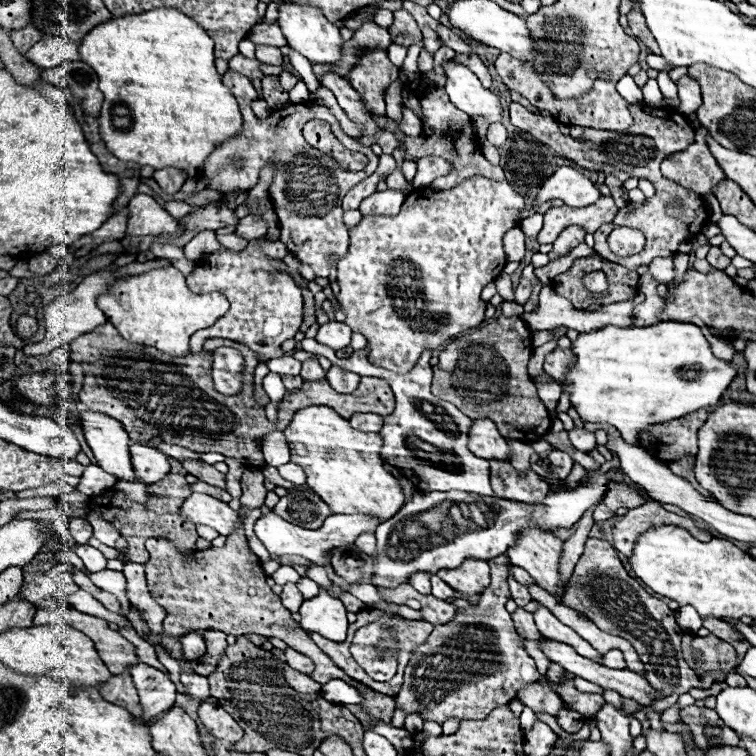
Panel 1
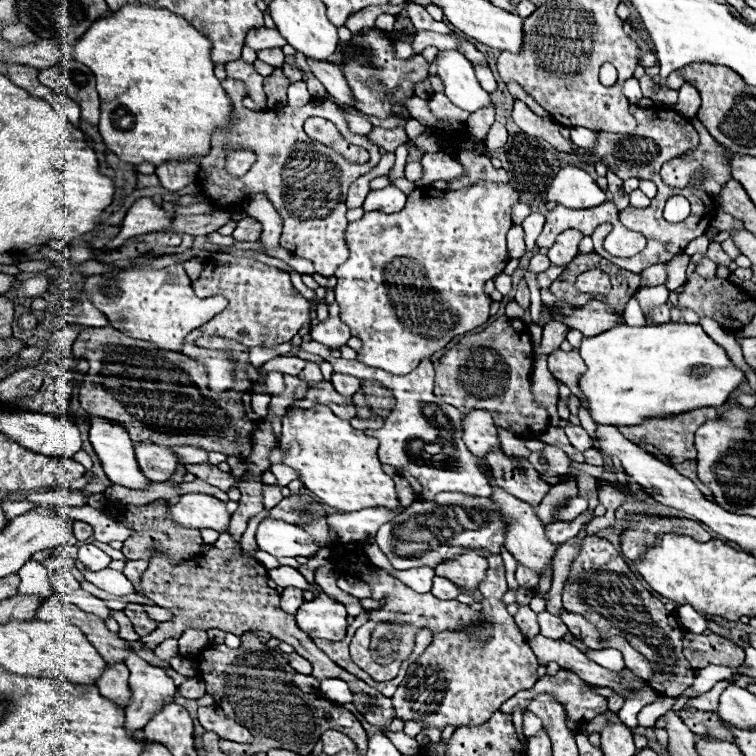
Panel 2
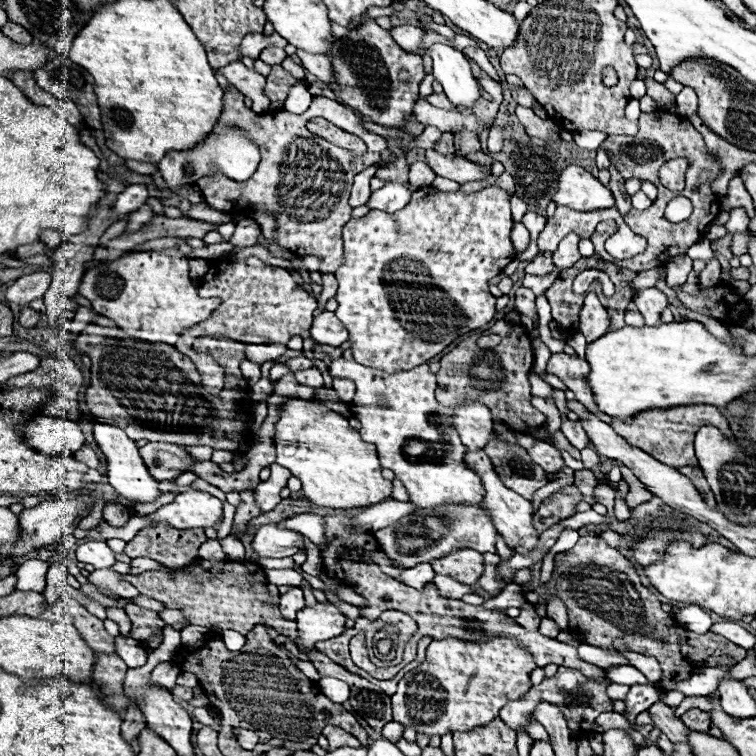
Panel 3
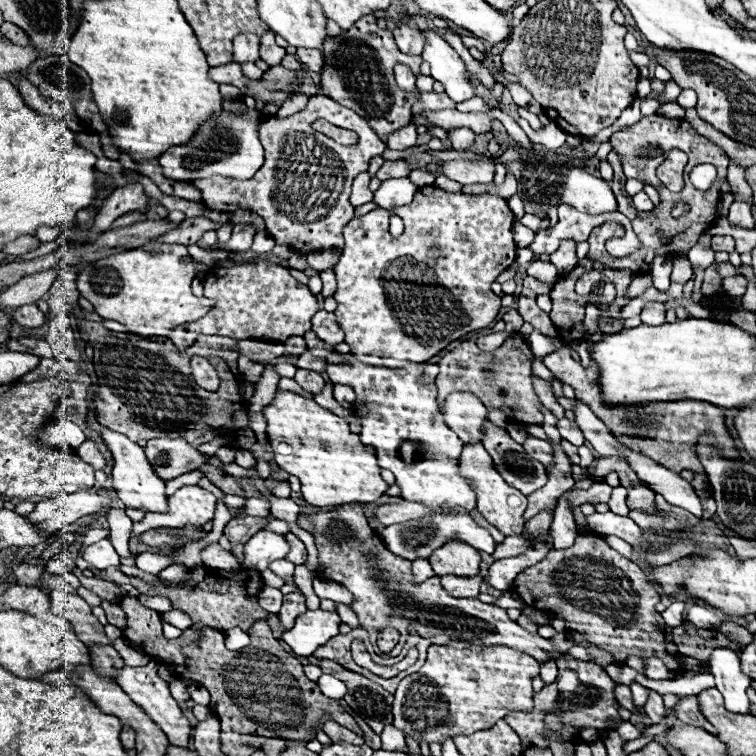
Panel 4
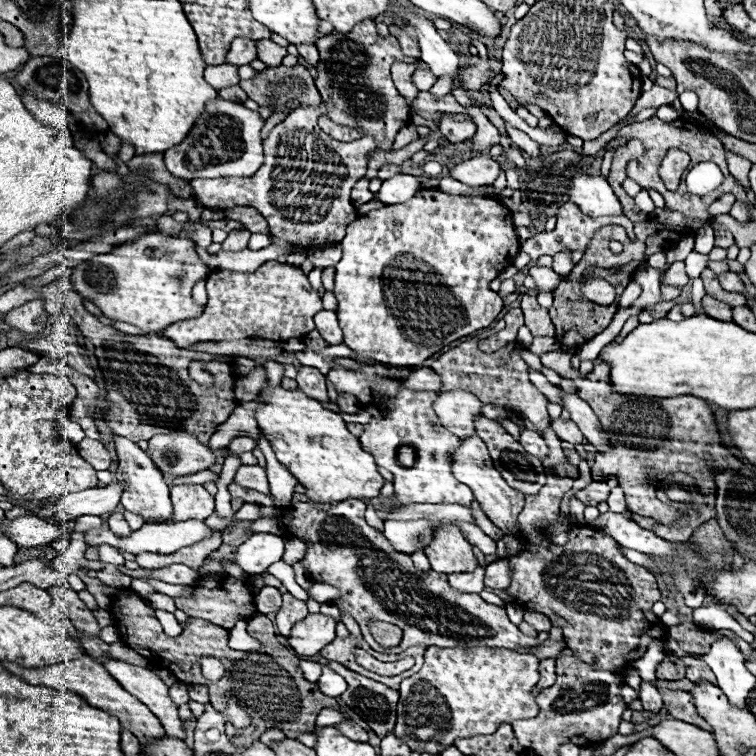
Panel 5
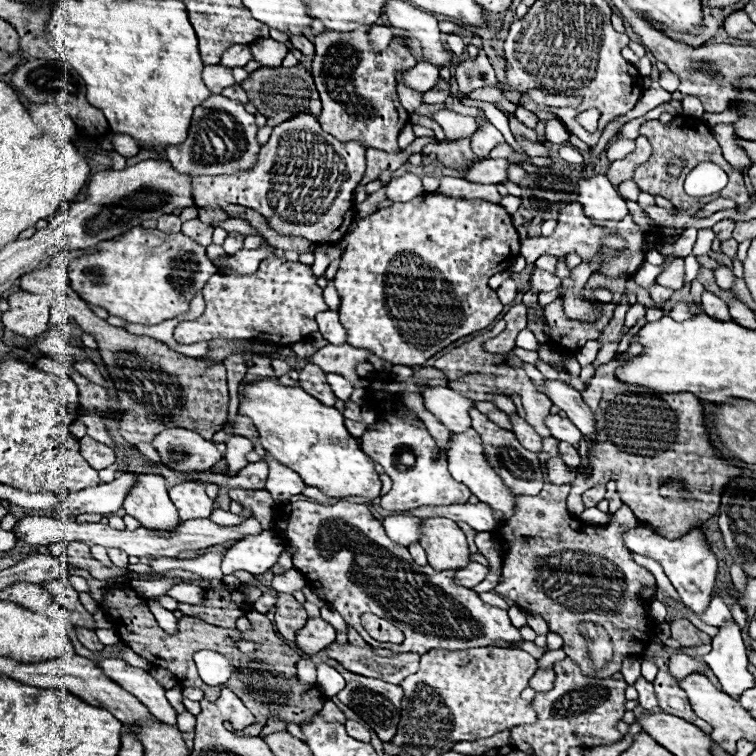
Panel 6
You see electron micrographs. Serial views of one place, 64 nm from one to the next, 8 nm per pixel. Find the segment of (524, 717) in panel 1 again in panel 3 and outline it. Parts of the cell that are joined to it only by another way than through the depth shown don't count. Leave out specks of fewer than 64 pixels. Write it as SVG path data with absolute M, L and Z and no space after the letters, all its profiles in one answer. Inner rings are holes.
M530 720L527 731L533 740L549 740L545 728L537 720Z

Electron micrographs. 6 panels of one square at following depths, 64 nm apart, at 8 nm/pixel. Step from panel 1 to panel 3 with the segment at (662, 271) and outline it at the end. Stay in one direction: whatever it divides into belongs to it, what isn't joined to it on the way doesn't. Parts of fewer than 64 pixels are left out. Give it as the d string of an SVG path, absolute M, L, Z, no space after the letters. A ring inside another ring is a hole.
M646 270L646 272L638 272L638 276L634 278L634 290L644 290L644 288L652 288L658 280L658 270Z

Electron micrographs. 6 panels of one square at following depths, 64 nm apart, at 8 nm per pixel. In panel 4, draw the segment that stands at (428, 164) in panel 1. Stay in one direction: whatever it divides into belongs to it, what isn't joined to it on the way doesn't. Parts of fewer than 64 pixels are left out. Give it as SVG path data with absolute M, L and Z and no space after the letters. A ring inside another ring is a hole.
M450 160L440 162L442 174L460 184L490 184L494 180L494 164L490 160Z

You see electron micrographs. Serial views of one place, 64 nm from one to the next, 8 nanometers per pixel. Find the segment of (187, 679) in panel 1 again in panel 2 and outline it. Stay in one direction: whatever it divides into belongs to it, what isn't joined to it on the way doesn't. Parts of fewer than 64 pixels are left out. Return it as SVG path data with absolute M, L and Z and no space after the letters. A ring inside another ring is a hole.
M192 678L192 680L184 682L184 684L178 688L178 692L180 692L184 698L196 700L196 698L200 698L200 696L206 694L206 686L204 686L202 678Z

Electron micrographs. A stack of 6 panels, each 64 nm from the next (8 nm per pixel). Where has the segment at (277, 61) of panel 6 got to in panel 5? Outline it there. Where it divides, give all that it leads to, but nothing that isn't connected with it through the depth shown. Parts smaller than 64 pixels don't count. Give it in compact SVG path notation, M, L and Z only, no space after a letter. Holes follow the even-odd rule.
M264 38L264 40L258 40L256 42L256 56L258 60L262 60L266 66L280 66L282 64L282 58L286 56L286 48L272 42L270 38Z

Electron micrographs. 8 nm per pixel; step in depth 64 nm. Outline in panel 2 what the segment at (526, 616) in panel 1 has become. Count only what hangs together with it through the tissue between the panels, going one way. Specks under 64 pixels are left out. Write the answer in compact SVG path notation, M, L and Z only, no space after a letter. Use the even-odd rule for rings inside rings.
M520 606L514 620L516 620L516 624L524 636L536 636L540 632L538 616L536 616L536 612L530 610L530 606Z

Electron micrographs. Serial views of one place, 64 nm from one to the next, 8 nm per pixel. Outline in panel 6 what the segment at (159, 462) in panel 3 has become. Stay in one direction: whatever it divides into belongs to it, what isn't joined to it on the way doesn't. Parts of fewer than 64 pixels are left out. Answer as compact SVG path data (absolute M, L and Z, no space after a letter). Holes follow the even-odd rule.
M186 428L160 432L152 446L160 452L160 462L178 472L208 470L222 460L222 454L212 440L204 440Z

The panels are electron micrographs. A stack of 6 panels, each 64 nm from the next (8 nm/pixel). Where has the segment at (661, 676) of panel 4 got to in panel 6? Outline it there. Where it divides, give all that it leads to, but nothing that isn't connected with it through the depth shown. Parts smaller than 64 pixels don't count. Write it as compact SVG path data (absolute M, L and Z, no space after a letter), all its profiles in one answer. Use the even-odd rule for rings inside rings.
M674 654L670 656L670 674L676 676L676 678L684 678L688 676L690 672L706 672L710 670L706 664L702 664L702 660L694 660L686 654Z

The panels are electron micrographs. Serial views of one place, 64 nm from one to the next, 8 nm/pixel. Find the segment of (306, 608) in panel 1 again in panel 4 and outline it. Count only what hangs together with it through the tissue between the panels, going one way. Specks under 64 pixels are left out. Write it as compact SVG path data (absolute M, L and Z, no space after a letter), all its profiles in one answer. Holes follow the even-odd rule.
M306 610L296 618L294 628L282 634L282 640L298 656L312 656L316 648L320 648L338 634L338 626L340 626L340 616L336 612Z

